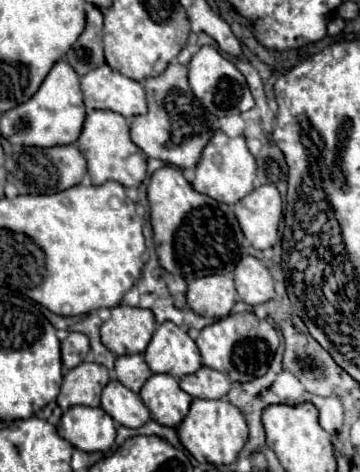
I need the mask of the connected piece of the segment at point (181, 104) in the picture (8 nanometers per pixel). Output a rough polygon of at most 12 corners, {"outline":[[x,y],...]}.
{"outline":[[187,65],[141,81],[131,139],[147,157],[195,167],[219,129]]}

